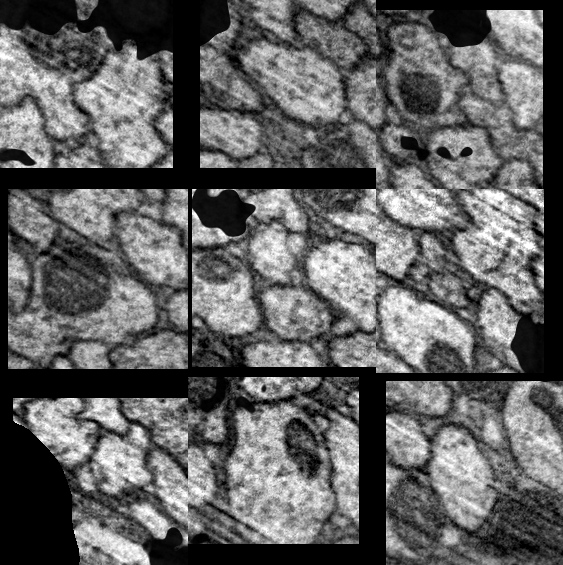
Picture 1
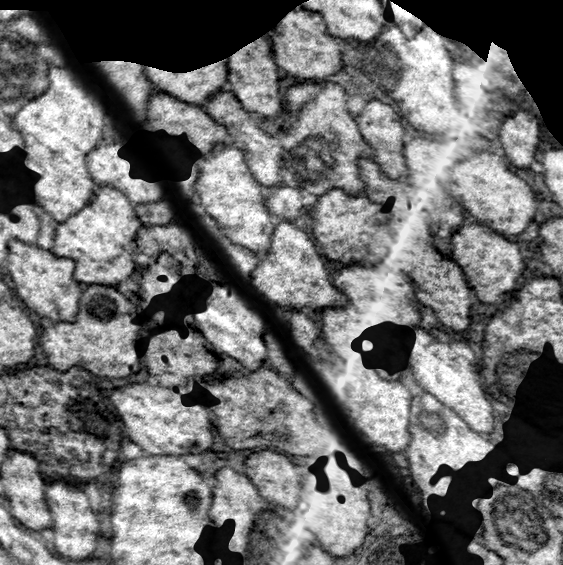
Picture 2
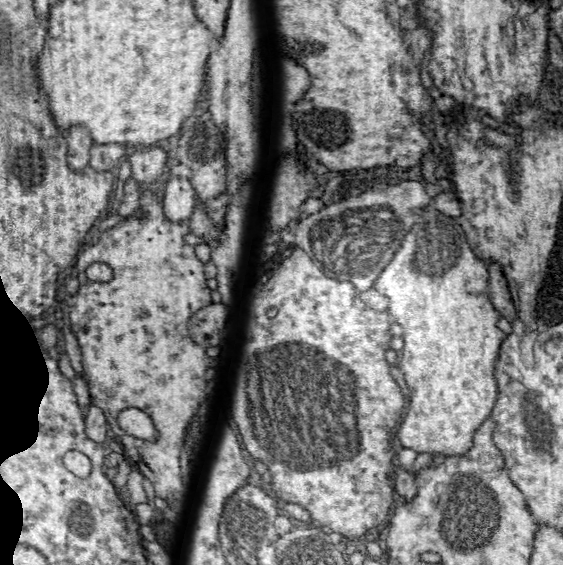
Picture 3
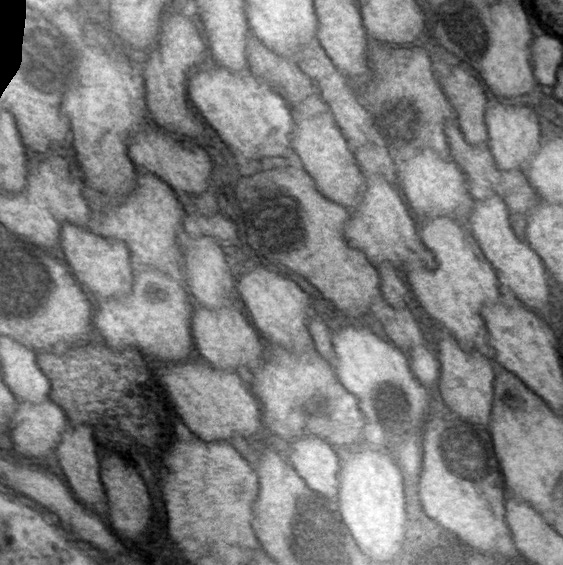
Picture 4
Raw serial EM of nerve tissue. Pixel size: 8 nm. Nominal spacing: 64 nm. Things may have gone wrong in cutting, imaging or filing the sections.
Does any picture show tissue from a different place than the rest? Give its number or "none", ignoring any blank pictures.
3

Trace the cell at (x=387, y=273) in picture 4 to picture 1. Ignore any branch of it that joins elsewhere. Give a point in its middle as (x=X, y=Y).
(x=431, y=250)

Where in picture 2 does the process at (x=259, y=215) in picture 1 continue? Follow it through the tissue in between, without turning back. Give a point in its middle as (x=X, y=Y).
(x=152, y=239)

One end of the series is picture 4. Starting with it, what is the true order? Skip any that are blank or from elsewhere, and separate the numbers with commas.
4, 2, 1

